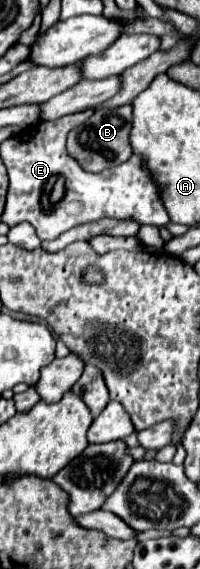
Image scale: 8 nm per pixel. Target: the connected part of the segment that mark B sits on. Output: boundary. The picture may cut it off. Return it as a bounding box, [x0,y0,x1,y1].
[67,106,131,172]

